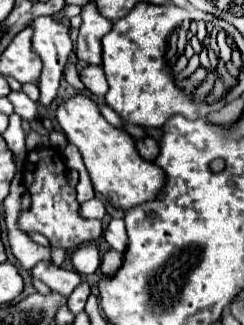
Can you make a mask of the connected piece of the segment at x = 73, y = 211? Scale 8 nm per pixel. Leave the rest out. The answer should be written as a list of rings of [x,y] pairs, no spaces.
[[[53,147],[29,151],[23,167],[23,183],[31,193],[31,207],[19,213],[21,231],[41,233],[51,241],[53,247],[61,247],[65,251],[75,251],[77,247],[91,243],[103,235],[103,227],[99,219],[83,219],[79,215],[75,187],[65,183],[65,163],[61,151]]]

